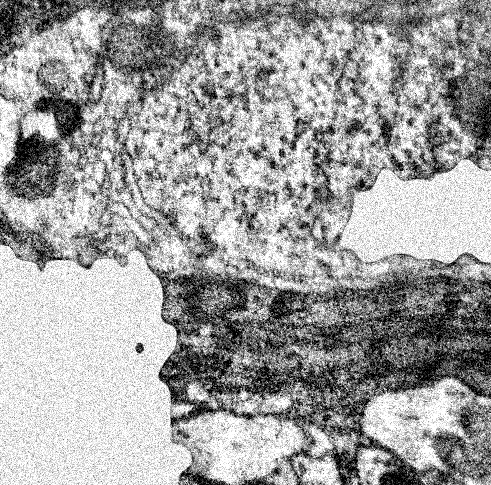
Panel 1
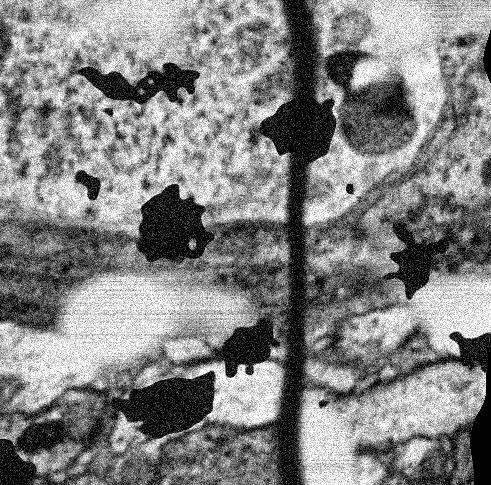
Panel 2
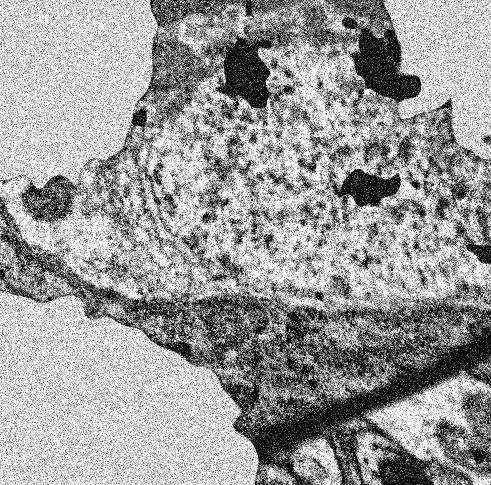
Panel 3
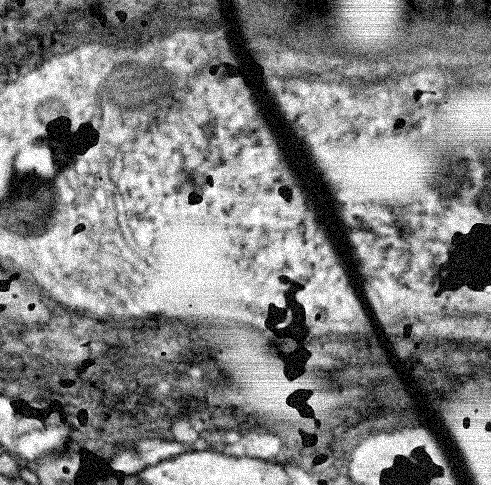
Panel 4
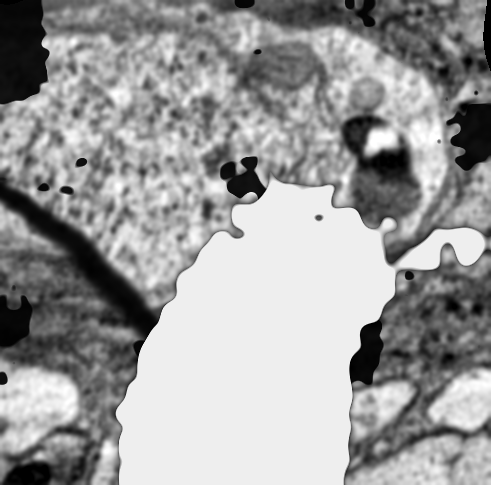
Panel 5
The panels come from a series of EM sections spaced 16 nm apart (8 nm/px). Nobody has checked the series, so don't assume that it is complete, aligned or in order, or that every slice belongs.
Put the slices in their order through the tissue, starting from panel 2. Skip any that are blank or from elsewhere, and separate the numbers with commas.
2, 5, 4, 1, 3

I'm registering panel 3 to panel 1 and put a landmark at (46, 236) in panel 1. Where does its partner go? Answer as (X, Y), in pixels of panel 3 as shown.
(65, 259)

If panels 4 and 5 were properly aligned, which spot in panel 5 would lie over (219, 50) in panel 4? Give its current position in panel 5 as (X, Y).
(209, 31)

